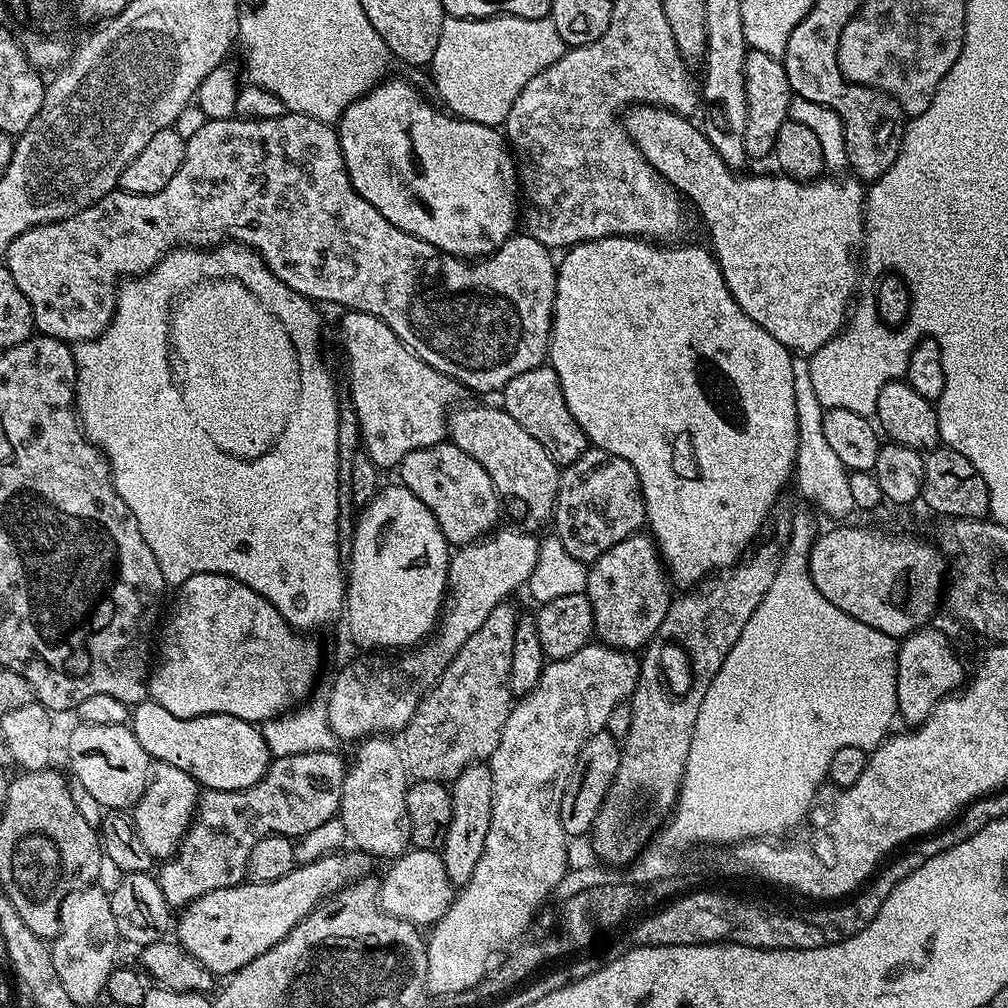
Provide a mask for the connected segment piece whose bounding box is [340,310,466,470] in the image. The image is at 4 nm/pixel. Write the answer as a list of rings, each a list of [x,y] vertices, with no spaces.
[[[351,310],[340,320],[340,340],[348,359],[348,388],[364,435],[364,449],[377,469],[395,469],[414,450],[445,443],[450,413],[461,403],[464,385],[422,362],[378,318]]]

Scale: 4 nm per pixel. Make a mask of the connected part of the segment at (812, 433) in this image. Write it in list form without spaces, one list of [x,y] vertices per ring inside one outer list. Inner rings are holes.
[[[793,359],[794,370],[794,406],[798,410],[798,450],[796,451],[796,466],[794,469],[794,488],[805,496],[807,503],[817,513],[825,512],[833,516],[833,521],[840,522],[843,516],[853,515],[857,511],[854,497],[850,491],[850,469],[834,454],[833,448],[826,442],[826,434],[822,434],[822,422],[826,409],[818,402],[818,394],[814,394],[814,385],[810,382],[808,360]]]

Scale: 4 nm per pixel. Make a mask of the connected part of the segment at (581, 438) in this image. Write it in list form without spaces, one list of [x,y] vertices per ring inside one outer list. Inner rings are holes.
[[[541,366],[534,370],[526,370],[526,374],[518,374],[510,378],[510,382],[502,389],[502,407],[505,412],[531,434],[538,438],[542,446],[554,458],[554,462],[561,466],[573,464],[582,454],[587,452],[590,445],[588,436],[574,422],[574,414],[570,414],[570,406],[566,406],[566,398],[562,394],[562,386],[558,382],[558,374],[550,366]]]

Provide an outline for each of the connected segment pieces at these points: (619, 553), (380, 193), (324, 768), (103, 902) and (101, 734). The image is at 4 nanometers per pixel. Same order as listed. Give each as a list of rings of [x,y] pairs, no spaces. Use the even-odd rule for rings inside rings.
[[[637,534],[626,538],[591,561],[586,595],[592,607],[592,626],[599,643],[621,650],[640,650],[647,646],[656,636],[658,626],[662,626],[662,618],[666,618],[666,610],[674,599],[668,588],[666,569],[651,535]]]
[[[388,78],[377,84],[361,100],[355,100],[349,108],[345,108],[339,113],[340,149],[353,190],[362,194],[362,198],[366,198],[366,202],[370,202],[370,206],[374,206],[374,210],[378,210],[378,214],[382,214],[382,218],[386,218],[396,228],[400,228],[412,236],[422,238],[422,242],[430,242],[430,246],[442,250],[447,255],[461,258],[486,258],[494,250],[498,250],[498,246],[502,246],[502,242],[509,240],[518,228],[518,212],[516,216],[518,168],[514,163],[513,153],[510,151],[505,137],[493,125],[462,120],[439,107],[436,109],[434,105],[420,100],[414,85],[407,84],[404,80],[392,79]]]
[[[333,750],[278,756],[254,786],[225,792],[205,791],[199,797],[196,815],[180,851],[159,865],[160,872],[158,868],[160,889],[169,909],[182,910],[210,894],[210,890],[245,883],[250,850],[262,838],[277,834],[299,838],[310,830],[318,830],[326,821],[337,819],[349,769],[338,753]]]
[[[85,886],[74,890],[60,907],[60,933],[51,941],[54,970],[66,986],[66,992],[77,1006],[92,1004],[105,995],[112,969],[117,967],[116,951],[122,937],[114,922],[112,897],[107,891]]]
[[[77,723],[76,729],[68,736],[68,760],[72,763],[71,775],[82,782],[90,795],[96,798],[104,810],[131,810],[148,785],[150,775],[150,757],[146,750],[142,750],[142,742],[132,733],[131,727],[119,724],[118,726],[90,726]]]

